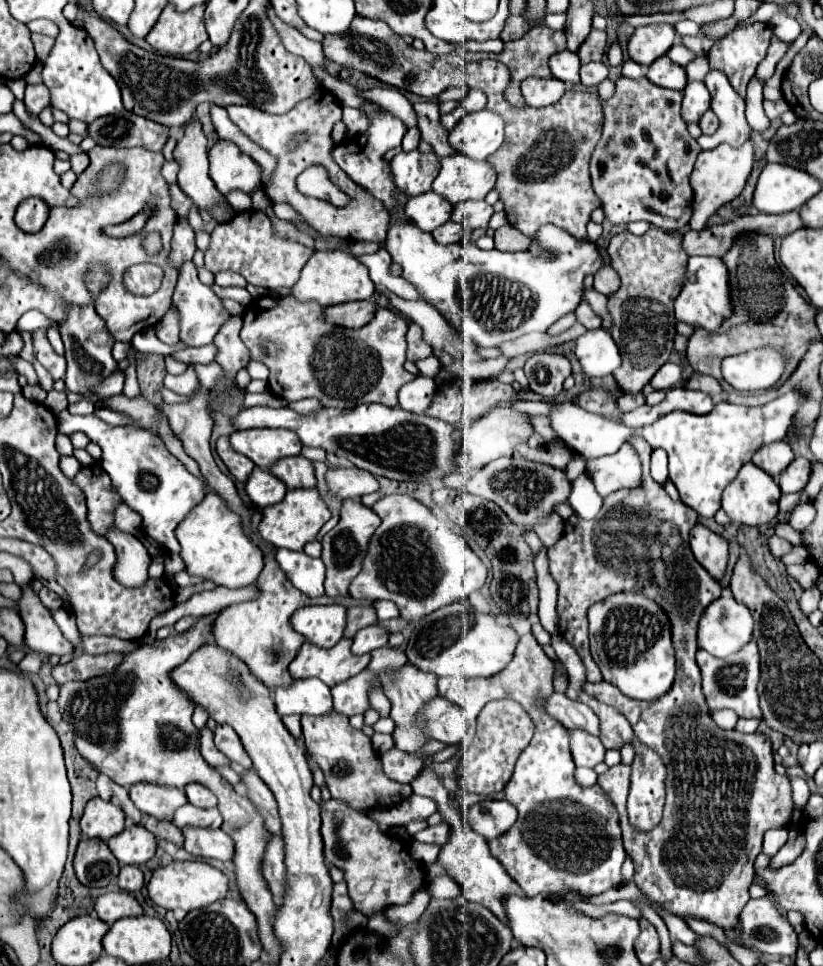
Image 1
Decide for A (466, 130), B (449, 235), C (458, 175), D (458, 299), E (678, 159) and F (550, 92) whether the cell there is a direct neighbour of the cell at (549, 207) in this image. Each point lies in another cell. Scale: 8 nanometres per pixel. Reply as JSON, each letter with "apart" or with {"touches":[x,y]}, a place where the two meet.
{"A":{"touches":[504,129]},"B":"apart","C":{"touches":[494,171]},"D":{"touches":[559,228]},"E":{"touches":[591,155]},"F":{"touches":[547,105]}}

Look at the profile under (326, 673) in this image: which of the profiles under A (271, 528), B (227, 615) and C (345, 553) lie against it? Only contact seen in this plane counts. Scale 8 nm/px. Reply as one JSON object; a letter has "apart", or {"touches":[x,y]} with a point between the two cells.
{"A":"apart","B":{"touches":[292,661]},"C":"apart"}

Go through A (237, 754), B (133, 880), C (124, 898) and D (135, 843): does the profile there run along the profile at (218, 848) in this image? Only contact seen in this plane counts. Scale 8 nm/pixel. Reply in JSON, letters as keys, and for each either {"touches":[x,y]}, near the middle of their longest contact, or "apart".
{"A":"apart","B":"apart","C":"apart","D":"apart"}

